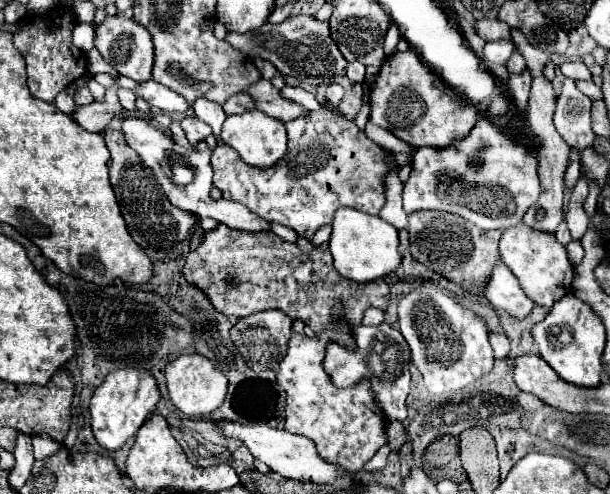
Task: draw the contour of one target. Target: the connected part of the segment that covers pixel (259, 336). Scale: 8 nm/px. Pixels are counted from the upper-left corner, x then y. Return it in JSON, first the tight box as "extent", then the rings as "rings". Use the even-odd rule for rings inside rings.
{"extent":[230,310,292,372],"rings":[[[266,310],[266,312],[256,312],[252,316],[240,318],[234,328],[230,330],[232,342],[238,348],[238,352],[242,354],[242,358],[246,360],[246,364],[256,370],[262,372],[266,368],[276,370],[278,364],[282,362],[282,358],[286,356],[288,350],[288,340],[292,334],[292,318],[286,316],[284,312],[278,310]]]}

